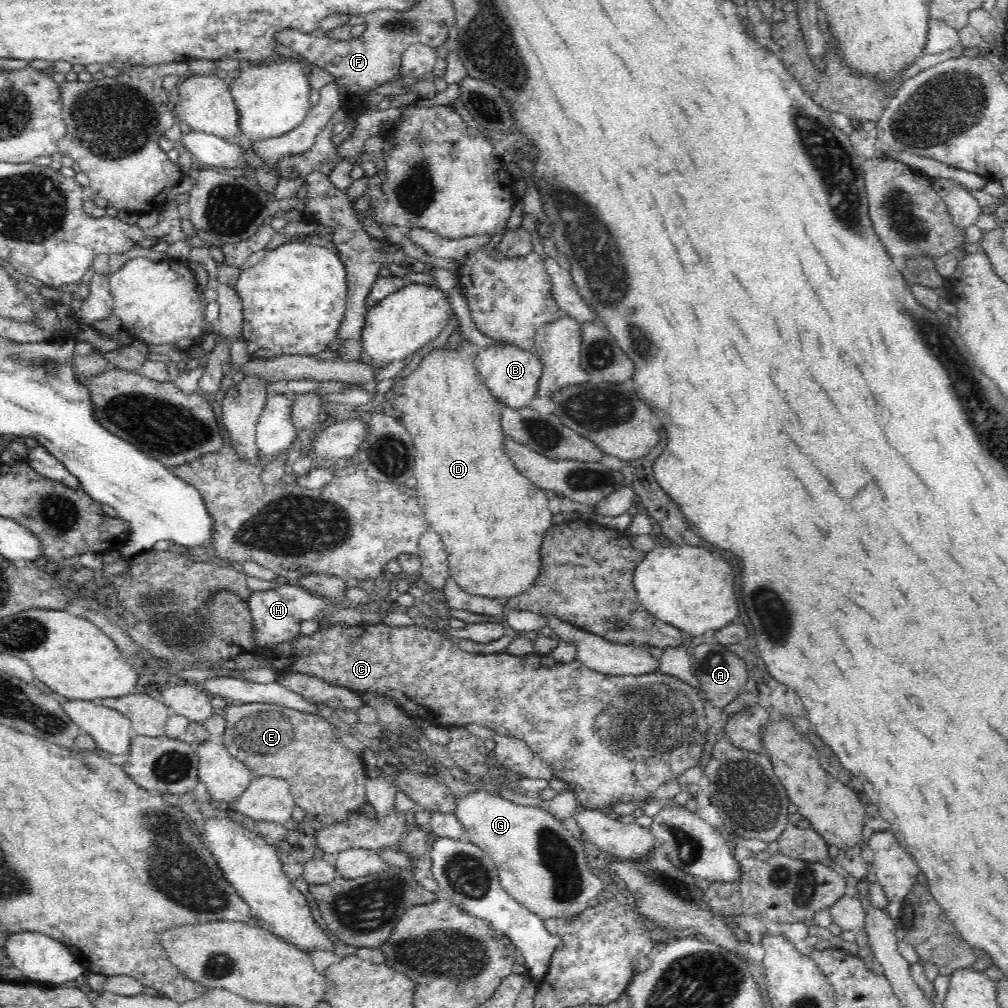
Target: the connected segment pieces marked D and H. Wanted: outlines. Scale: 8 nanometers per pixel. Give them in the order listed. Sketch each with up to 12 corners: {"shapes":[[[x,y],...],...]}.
{"shapes":[[[466,340],[382,412],[451,578],[509,599],[542,566],[549,494],[504,453]],[[297,583],[249,595],[252,637],[272,648],[328,615]]]}

